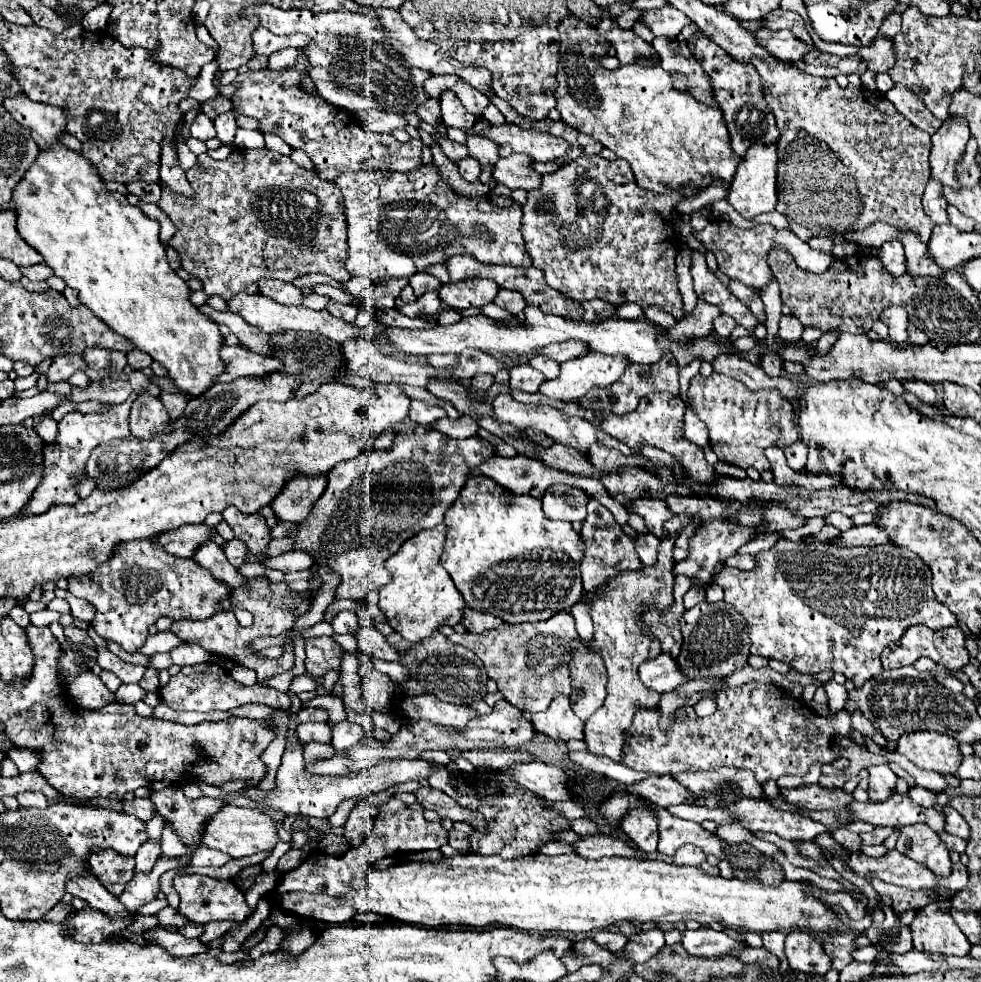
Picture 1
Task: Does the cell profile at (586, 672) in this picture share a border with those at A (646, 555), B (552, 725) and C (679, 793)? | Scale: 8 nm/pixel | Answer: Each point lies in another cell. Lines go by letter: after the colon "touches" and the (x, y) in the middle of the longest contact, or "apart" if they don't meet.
A: apart
B: touches (573, 709)
C: apart

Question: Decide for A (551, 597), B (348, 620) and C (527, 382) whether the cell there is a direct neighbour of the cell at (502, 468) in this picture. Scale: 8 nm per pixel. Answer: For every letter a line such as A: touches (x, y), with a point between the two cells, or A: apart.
A: touches (504, 487)
B: apart
C: apart

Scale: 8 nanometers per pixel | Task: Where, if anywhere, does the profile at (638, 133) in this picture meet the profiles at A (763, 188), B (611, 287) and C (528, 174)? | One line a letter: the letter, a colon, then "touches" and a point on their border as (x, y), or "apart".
A: touches (735, 170)
B: touches (644, 187)
C: apart

